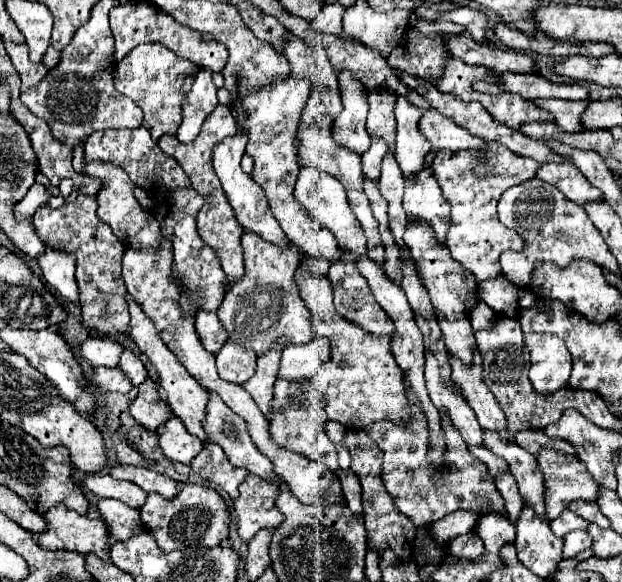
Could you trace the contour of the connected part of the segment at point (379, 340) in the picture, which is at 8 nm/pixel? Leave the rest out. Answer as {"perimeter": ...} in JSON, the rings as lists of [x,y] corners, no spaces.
{"perimeter":[[[297,268],[295,282],[299,286],[301,298],[311,310],[315,332],[331,340],[331,360],[313,376],[313,386],[325,392],[325,410],[329,420],[341,422],[347,428],[363,428],[379,420],[391,420],[397,424],[411,422],[411,412],[407,412],[403,372],[389,352],[389,336],[363,332],[363,328],[343,320],[343,316],[335,312],[333,288],[327,276],[311,276],[311,272]]]}

